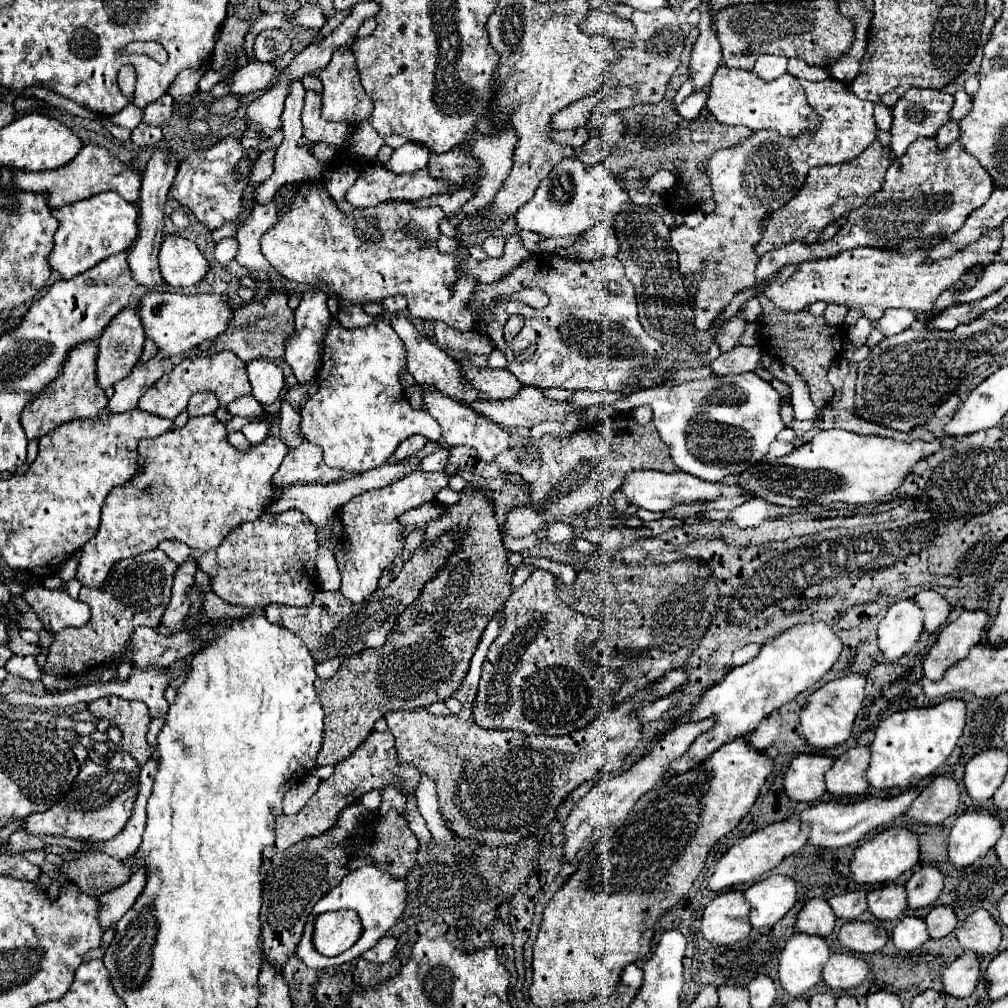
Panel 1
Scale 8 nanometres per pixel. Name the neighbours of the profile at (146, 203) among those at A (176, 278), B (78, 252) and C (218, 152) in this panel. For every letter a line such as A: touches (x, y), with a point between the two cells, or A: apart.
A: touches (159, 266)
B: touches (136, 227)
C: touches (172, 181)

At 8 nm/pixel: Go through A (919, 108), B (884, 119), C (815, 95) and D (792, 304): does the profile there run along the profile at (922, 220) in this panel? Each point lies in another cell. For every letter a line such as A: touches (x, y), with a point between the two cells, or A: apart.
A: touches (911, 144)
B: apart
C: touches (755, 267)
D: touches (855, 248)

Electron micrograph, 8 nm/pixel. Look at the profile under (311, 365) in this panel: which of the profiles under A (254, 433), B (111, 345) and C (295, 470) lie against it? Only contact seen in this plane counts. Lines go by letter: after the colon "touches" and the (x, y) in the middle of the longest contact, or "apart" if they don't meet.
A: apart
B: apart
C: apart

